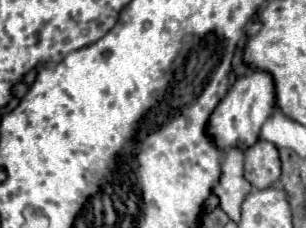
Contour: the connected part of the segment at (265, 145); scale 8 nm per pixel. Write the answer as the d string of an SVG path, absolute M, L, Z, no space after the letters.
M256 142L244 152L244 178L254 188L268 188L280 180L280 154L270 142Z

